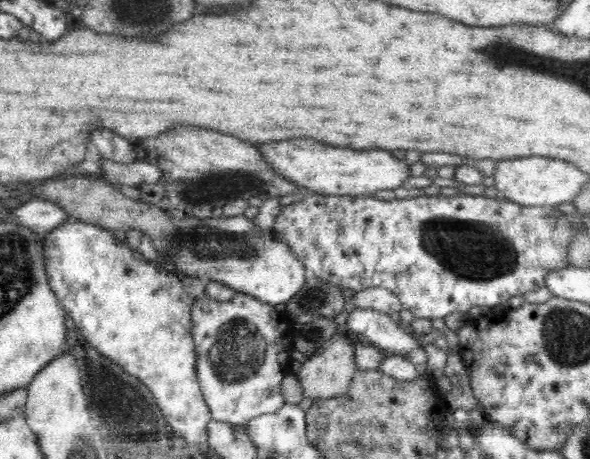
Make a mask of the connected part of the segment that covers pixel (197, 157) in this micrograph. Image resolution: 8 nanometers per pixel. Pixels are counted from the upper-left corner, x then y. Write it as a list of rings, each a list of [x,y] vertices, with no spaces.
[[[178,126],[178,128],[166,130],[158,138],[138,140],[134,152],[136,152],[138,161],[147,160],[162,169],[157,183],[142,183],[136,186],[140,190],[141,200],[150,206],[162,209],[175,220],[181,220],[186,216],[201,219],[222,217],[224,206],[236,199],[248,201],[249,198],[261,198],[265,201],[273,196],[280,197],[300,192],[306,197],[311,193],[301,186],[292,184],[287,178],[278,176],[254,146],[234,136],[220,134],[216,130],[204,130],[198,126]]]

